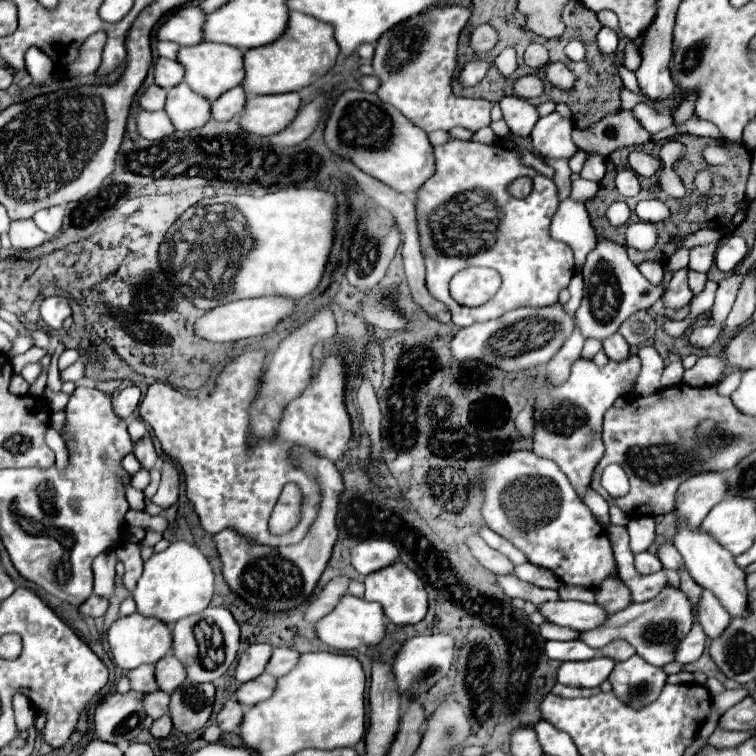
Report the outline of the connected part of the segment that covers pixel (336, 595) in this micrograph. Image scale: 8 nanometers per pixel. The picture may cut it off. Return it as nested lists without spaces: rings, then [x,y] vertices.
[[[338,576],[334,580],[330,580],[324,586],[324,590],[310,602],[310,606],[306,610],[306,620],[318,622],[318,620],[322,620],[322,616],[330,614],[332,608],[338,604],[338,600],[348,594],[348,584],[350,584],[348,576]]]

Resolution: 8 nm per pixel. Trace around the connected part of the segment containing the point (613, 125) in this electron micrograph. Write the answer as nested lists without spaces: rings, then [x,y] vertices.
[[[620,110],[618,114],[606,116],[592,128],[574,130],[572,138],[580,150],[608,156],[622,146],[648,142],[652,134],[642,128],[640,120],[632,114],[632,110]]]

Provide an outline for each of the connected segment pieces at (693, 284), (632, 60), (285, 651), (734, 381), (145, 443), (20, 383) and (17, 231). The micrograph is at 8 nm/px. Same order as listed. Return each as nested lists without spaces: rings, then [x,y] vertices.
[[[688,268],[688,280],[690,280],[690,288],[694,288],[692,292],[698,294],[698,292],[704,288],[704,284],[706,284],[706,274],[702,274],[702,272],[694,272],[694,270]]]
[[[626,38],[626,40],[628,40],[628,42],[627,42],[626,48],[624,50],[624,53],[625,53],[624,64],[632,72],[635,73],[641,63],[641,56],[640,56],[639,52],[636,50],[633,40],[630,40],[629,38]]]
[[[274,648],[272,658],[266,664],[266,674],[274,676],[274,678],[280,678],[280,676],[288,674],[296,666],[298,656],[300,656],[300,652],[296,652],[296,650],[290,650],[290,648]]]
[[[734,370],[734,372],[728,374],[726,378],[722,378],[722,382],[718,384],[718,392],[724,394],[724,396],[730,396],[730,394],[738,388],[738,384],[740,384],[744,372],[746,372],[746,370]]]
[[[148,434],[134,444],[134,456],[140,460],[140,464],[142,464],[146,470],[150,470],[150,468],[156,464],[158,454],[156,454],[154,444],[152,444],[152,438],[150,438]]]
[[[14,374],[12,376],[12,382],[10,382],[10,392],[12,394],[18,394],[18,396],[28,394],[28,382],[20,374]]]
[[[12,220],[8,236],[14,248],[34,248],[48,240],[48,236],[34,224],[34,220]]]

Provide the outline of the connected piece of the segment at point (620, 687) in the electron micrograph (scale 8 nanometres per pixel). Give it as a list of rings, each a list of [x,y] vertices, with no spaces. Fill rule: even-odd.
[[[638,654],[630,660],[618,662],[608,678],[614,694],[632,708],[642,708],[654,702],[666,684],[666,672],[658,666],[646,664]]]

